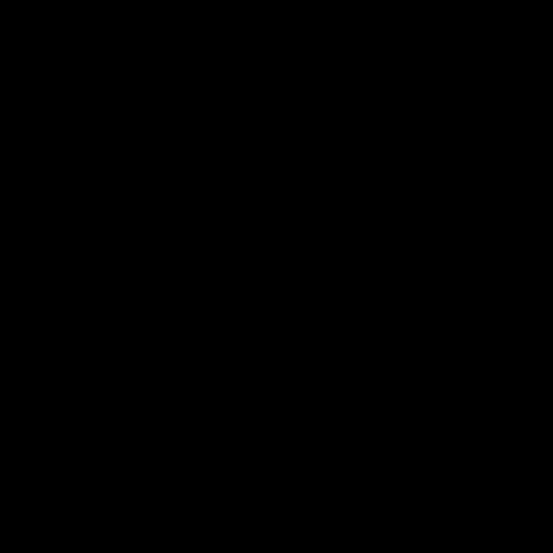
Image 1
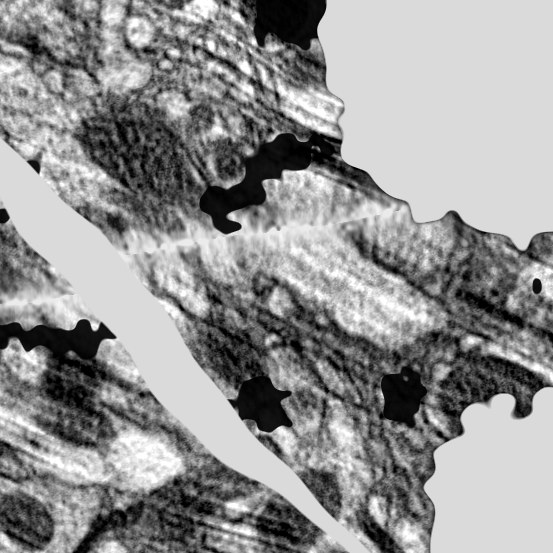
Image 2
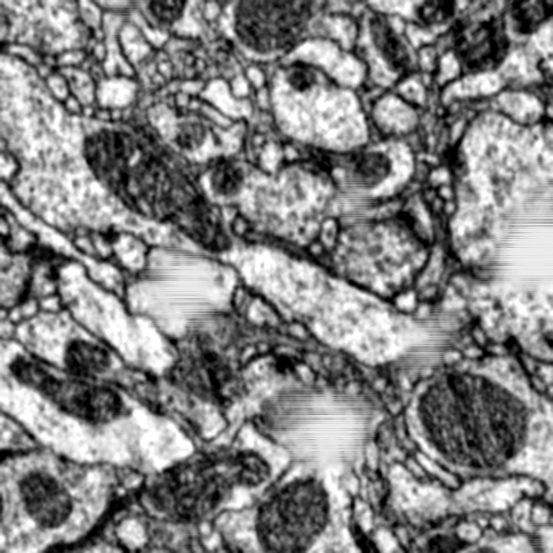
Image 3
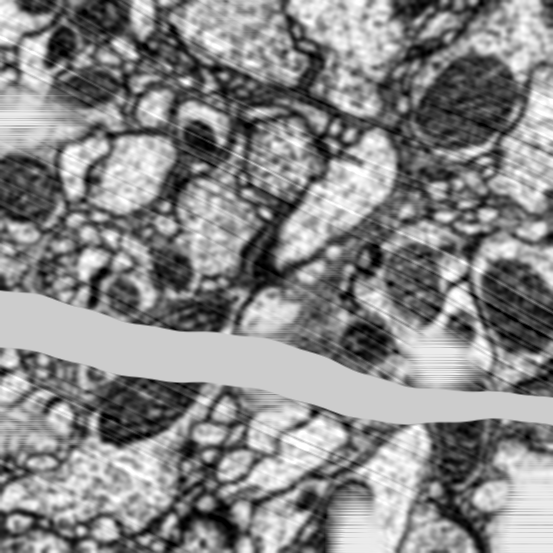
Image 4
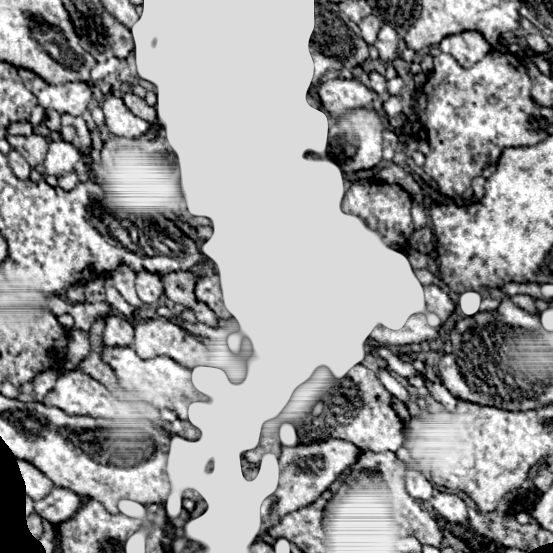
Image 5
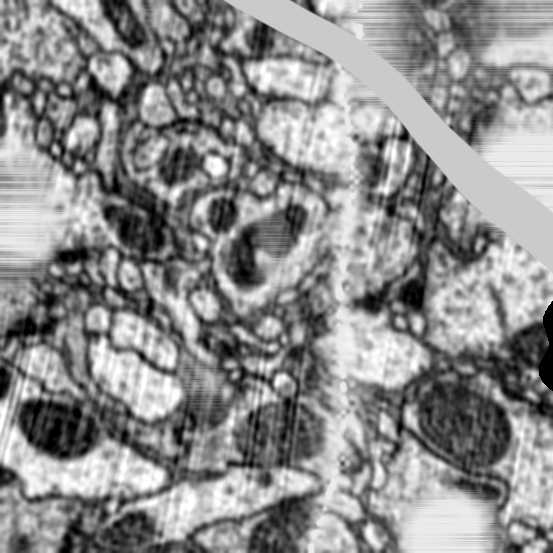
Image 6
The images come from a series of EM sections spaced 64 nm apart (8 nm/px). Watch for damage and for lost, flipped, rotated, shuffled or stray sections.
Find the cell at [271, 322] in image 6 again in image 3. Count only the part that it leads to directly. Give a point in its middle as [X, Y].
[261, 314]

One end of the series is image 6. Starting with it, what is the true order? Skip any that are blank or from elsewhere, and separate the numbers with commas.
6, 5, 4, 3, 2

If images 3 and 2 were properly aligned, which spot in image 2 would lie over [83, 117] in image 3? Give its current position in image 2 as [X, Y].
[82, 111]

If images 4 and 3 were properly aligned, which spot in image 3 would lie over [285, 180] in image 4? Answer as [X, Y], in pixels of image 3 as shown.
[355, 262]

